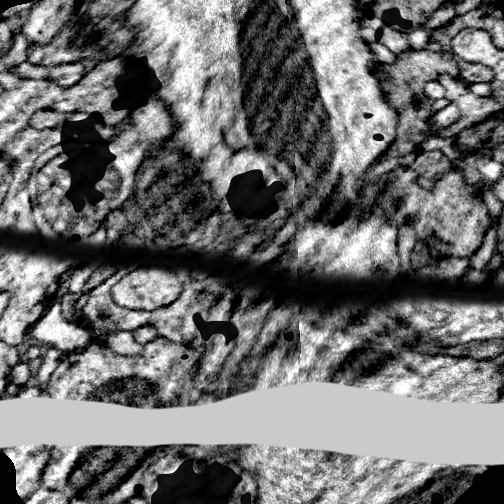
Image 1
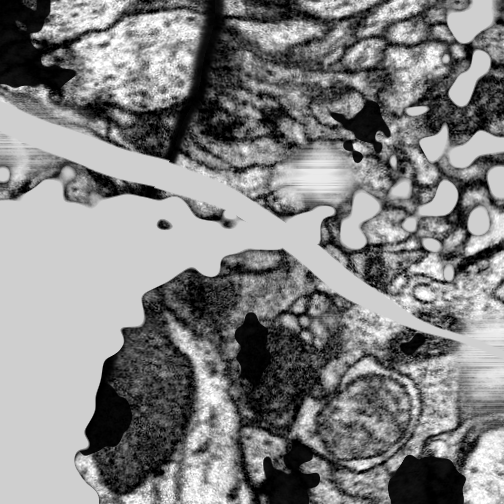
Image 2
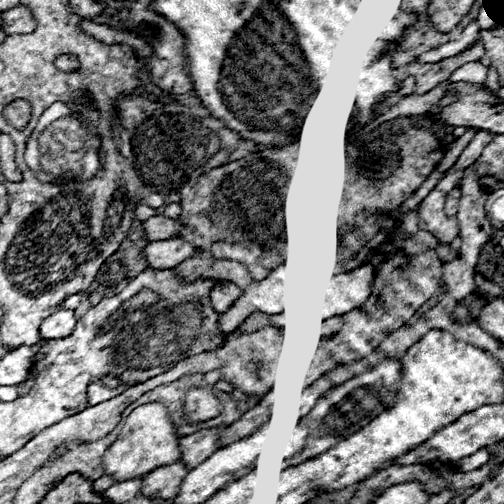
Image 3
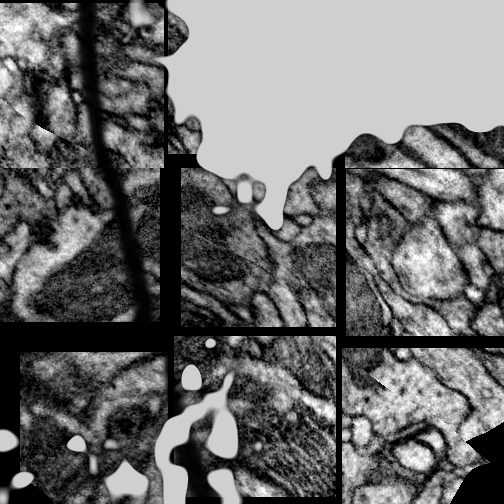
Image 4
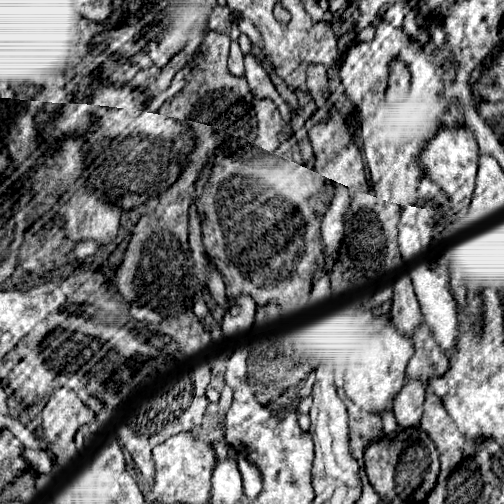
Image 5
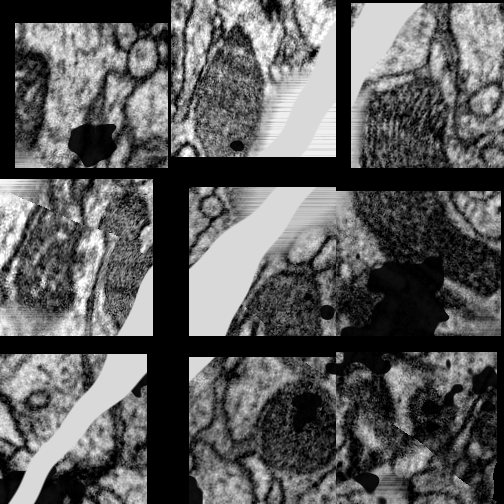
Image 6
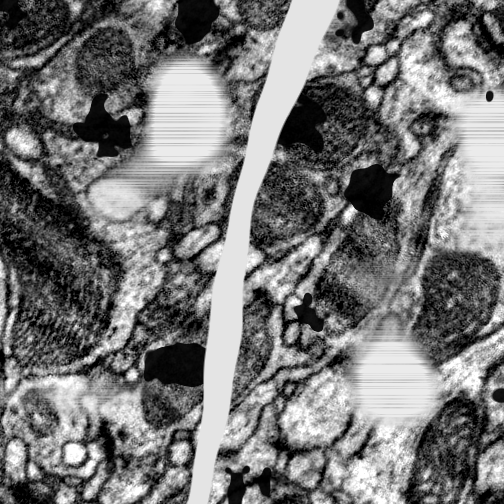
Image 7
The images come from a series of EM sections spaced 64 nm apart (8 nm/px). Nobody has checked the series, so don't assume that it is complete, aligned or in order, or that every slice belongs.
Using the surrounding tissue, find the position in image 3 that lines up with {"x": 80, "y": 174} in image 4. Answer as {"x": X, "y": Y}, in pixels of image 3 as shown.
{"x": 407, "y": 94}

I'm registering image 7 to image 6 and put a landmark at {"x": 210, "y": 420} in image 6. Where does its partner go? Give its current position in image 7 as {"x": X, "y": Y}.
{"x": 397, "y": 167}

